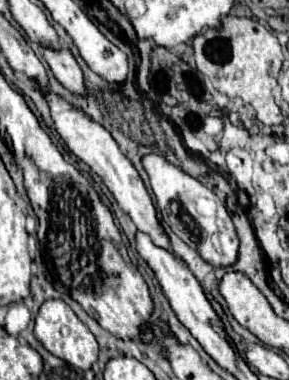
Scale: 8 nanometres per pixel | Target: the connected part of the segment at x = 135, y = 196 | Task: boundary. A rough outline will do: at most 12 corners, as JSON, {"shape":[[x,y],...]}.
{"shape":[[47,90],[59,136],[137,230],[171,250],[139,172],[103,126]]}

